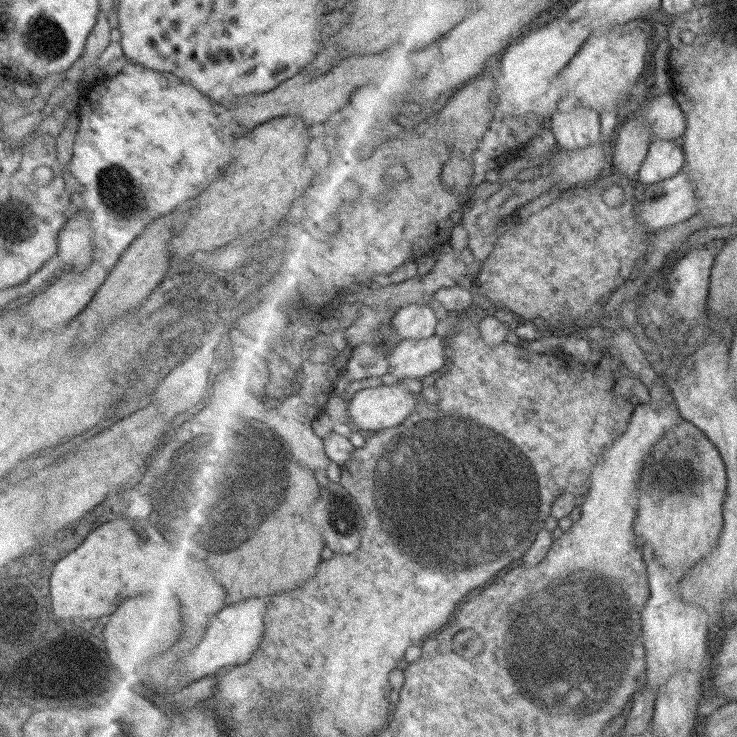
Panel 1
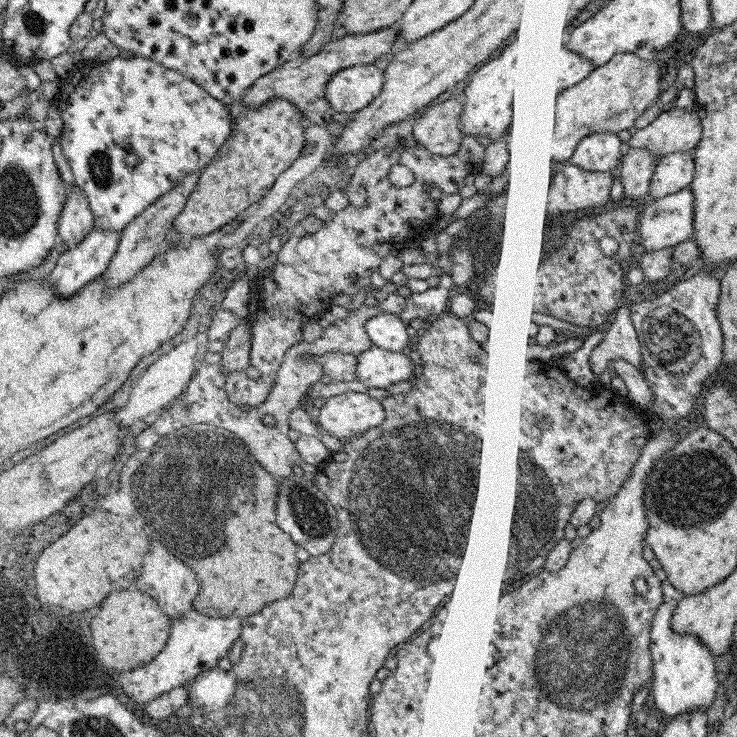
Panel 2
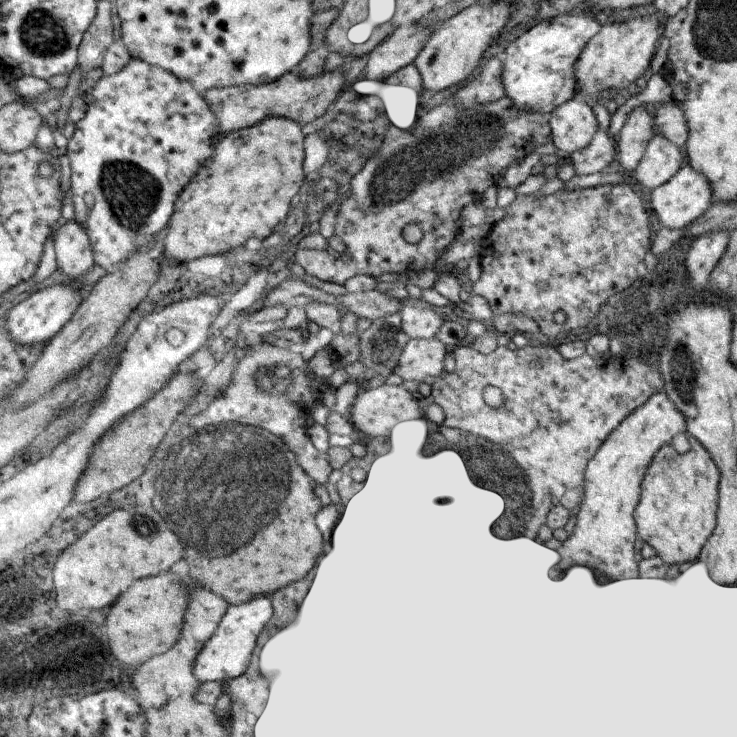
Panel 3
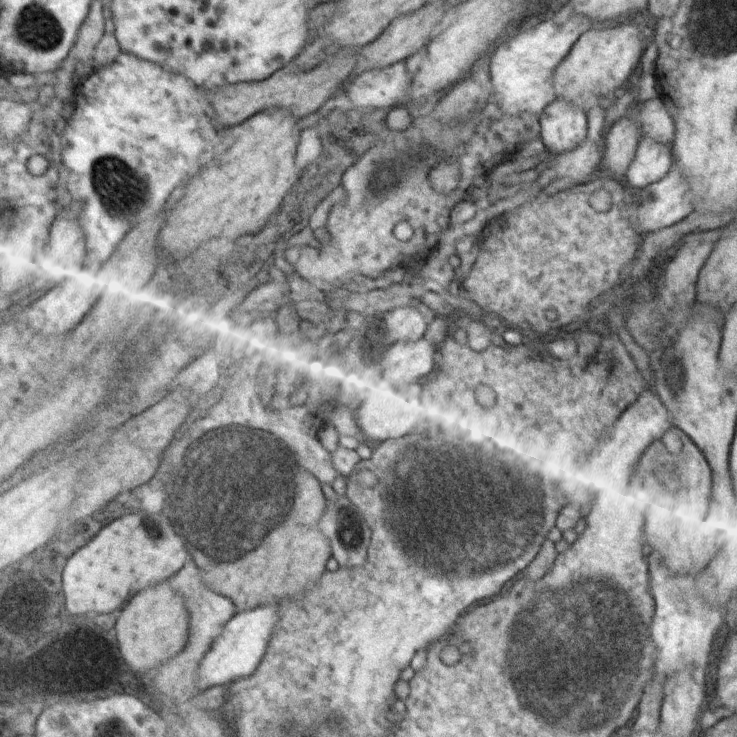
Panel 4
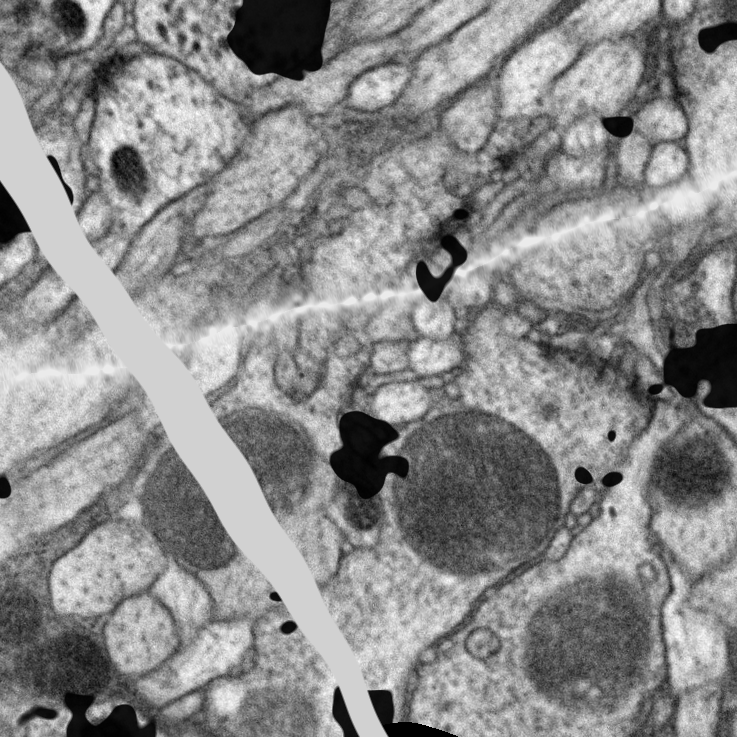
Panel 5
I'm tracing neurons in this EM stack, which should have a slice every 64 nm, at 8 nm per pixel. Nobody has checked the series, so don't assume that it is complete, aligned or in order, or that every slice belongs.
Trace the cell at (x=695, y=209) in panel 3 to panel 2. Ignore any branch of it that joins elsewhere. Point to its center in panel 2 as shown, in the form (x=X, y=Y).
(x=666, y=223)

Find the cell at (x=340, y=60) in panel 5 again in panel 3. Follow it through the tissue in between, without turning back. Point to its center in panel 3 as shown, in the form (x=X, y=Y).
(x=303, y=100)

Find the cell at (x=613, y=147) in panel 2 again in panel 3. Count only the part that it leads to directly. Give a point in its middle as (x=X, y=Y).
(x=574, y=124)

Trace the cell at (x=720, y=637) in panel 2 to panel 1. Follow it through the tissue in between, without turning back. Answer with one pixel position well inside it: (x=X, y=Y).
(x=704, y=390)

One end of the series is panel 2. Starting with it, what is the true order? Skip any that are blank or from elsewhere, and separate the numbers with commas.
2, 5, 1, 4, 3

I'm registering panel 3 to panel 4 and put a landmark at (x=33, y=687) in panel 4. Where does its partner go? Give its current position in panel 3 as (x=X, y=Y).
(x=24, y=684)

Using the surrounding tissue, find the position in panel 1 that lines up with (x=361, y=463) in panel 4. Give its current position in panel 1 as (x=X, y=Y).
(x=356, y=452)

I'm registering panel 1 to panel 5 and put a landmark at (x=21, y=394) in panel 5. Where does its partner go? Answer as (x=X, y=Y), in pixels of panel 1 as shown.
(x=27, y=397)

